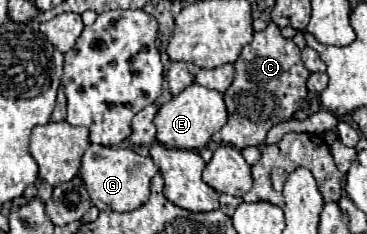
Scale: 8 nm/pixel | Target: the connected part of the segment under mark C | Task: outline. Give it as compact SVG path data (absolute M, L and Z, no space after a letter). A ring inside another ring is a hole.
M271 21L265 31L253 35L253 41L243 47L235 61L235 81L223 95L229 121L211 139L215 143L235 145L237 149L263 143L273 125L289 121L295 111L309 107L309 91L305 87L309 75L301 61L299 47L291 39L285 39Z

